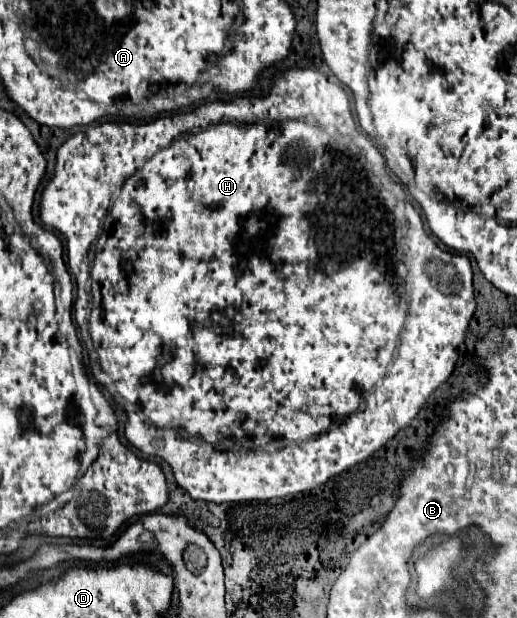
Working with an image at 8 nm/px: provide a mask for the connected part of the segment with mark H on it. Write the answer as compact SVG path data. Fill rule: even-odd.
M291 68L281 72L275 78L273 88L267 95L250 97L237 95L233 100L218 99L203 102L193 111L171 116L160 115L150 122L141 124L124 121L92 125L75 132L59 148L55 176L51 184L47 184L43 190L39 212L41 212L41 222L47 228L61 232L65 238L69 266L77 282L75 318L89 318L87 282L91 270L91 280L93 280L93 312L89 320L91 338L95 348L99 348L103 370L117 384L117 388L113 388L113 398L121 402L121 406L127 412L125 438L143 454L163 458L173 468L177 484L185 488L193 500L215 502L215 504L253 500L263 502L299 493L308 494L315 486L325 484L329 478L339 476L341 472L373 456L383 444L387 444L397 434L397 430L405 428L417 416L419 408L425 404L429 394L451 376L455 362L459 358L459 346L465 340L469 320L475 312L471 264L467 256L451 254L451 250L443 250L441 246L437 246L435 238L428 235L423 228L420 211L408 199L403 186L395 184L387 176L383 166L385 162L381 154L377 154L375 146L356 126L344 85L336 76L335 80L331 81L317 70L303 70L303 68ZM265 120L305 120L305 122L265 122ZM385 194L393 196L393 200L385 198ZM97 238L99 244L93 260L91 250ZM395 244L399 244L397 260L393 250ZM395 266L397 266L397 276L401 280L399 288L401 292L397 292L395 286L395 276L393 276ZM253 380L255 386L223 386L225 382L253 382ZM177 430L183 430L187 438L183 438ZM297 468L317 468L317 470L293 472Z

